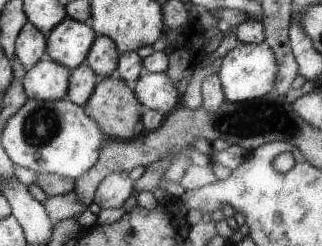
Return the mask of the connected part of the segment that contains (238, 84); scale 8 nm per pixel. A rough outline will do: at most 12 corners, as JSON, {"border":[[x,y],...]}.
{"border":[[239,43],[218,70],[226,101],[265,96],[280,64],[265,43]]}

